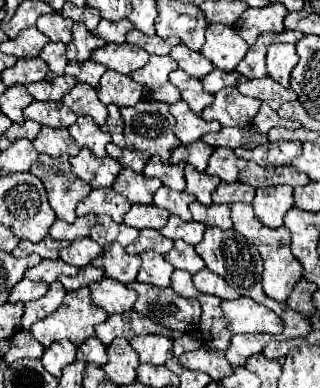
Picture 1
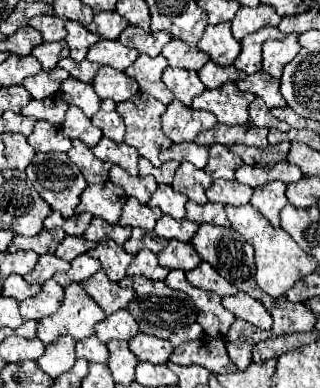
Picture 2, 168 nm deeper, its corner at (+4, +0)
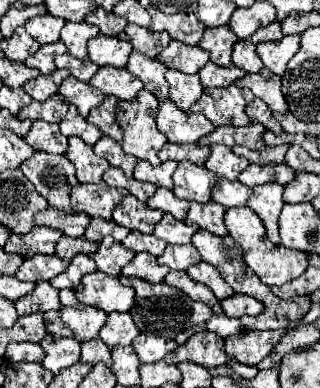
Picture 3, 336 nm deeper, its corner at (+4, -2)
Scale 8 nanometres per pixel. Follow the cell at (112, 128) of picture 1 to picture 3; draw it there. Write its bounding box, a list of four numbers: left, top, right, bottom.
[88,96,122,142]

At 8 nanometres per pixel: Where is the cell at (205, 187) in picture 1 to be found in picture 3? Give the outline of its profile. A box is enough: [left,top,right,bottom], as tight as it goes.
[174,162,216,204]

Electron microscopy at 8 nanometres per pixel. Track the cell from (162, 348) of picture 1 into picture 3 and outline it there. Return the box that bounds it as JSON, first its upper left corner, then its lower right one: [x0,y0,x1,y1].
[132,334,178,362]

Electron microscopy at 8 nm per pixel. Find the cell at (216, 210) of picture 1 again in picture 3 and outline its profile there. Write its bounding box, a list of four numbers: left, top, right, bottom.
[186,202,228,236]

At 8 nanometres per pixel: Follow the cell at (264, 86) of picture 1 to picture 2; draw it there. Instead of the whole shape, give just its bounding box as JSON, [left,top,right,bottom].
[236,70,286,108]

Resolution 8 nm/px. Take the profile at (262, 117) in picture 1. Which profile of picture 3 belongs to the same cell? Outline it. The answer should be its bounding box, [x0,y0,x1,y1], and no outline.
[246,98,282,134]

